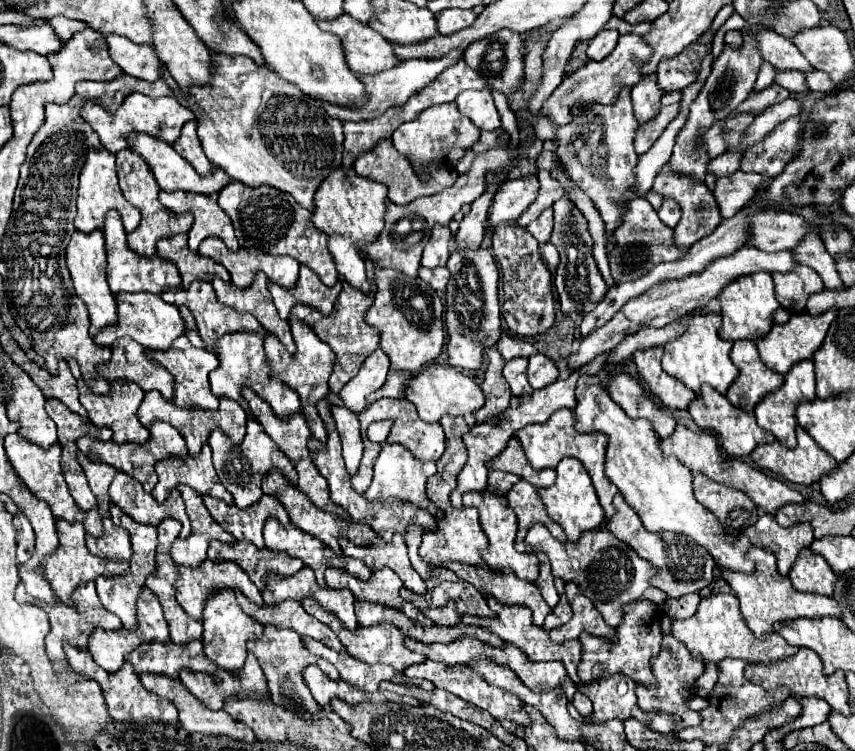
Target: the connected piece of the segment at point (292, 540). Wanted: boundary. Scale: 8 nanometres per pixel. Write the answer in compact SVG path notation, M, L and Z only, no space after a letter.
M269 519L269 521L265 523L265 527L263 527L263 535L265 535L265 547L269 547L269 549L273 549L273 551L289 553L289 555L293 555L293 557L299 557L307 567L311 567L311 569L315 571L315 577L317 577L317 583L319 583L319 585L325 585L323 573L325 573L327 567L345 569L347 573L351 573L351 575L355 575L355 577L359 577L359 579L369 579L369 577L371 577L371 571L369 571L369 567L367 567L363 561L359 561L359 559L355 559L355 557L349 557L349 555L343 555L343 553L331 551L325 543L321 543L321 541L315 539L313 535L307 535L307 533L299 531L295 525L283 527L279 521Z

